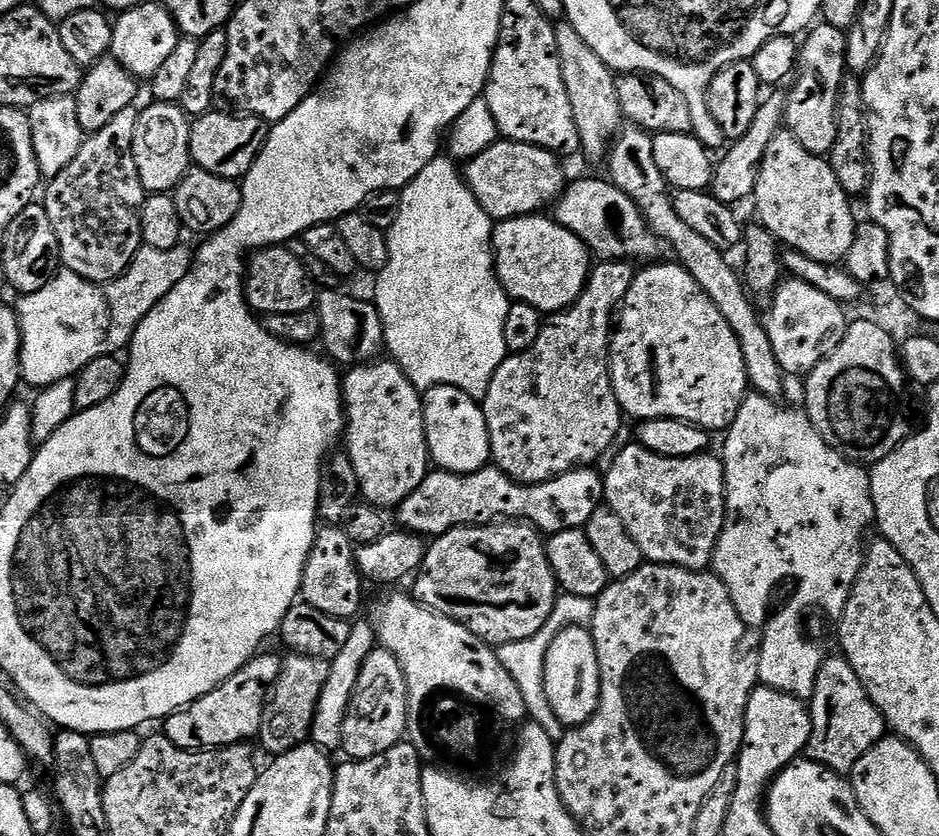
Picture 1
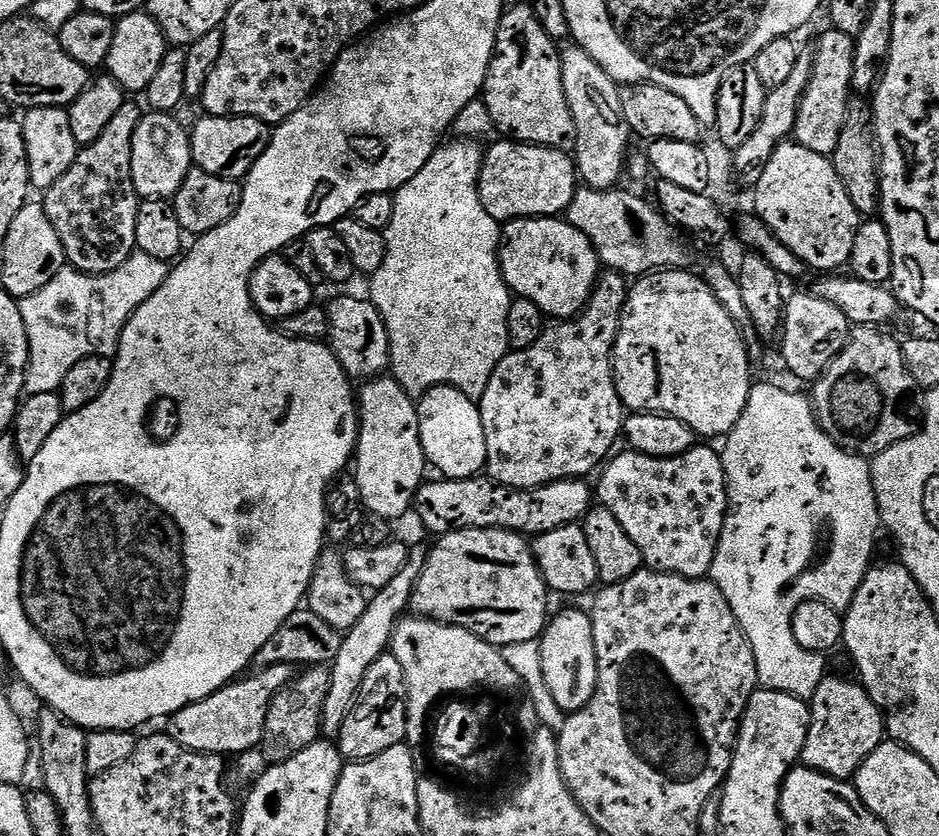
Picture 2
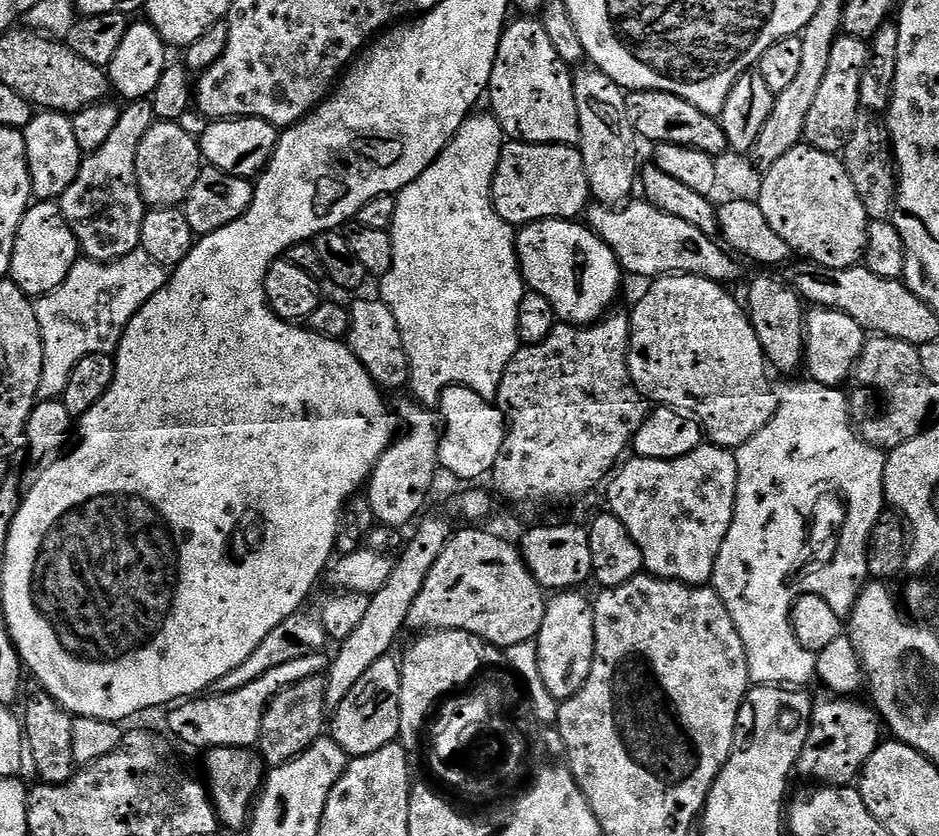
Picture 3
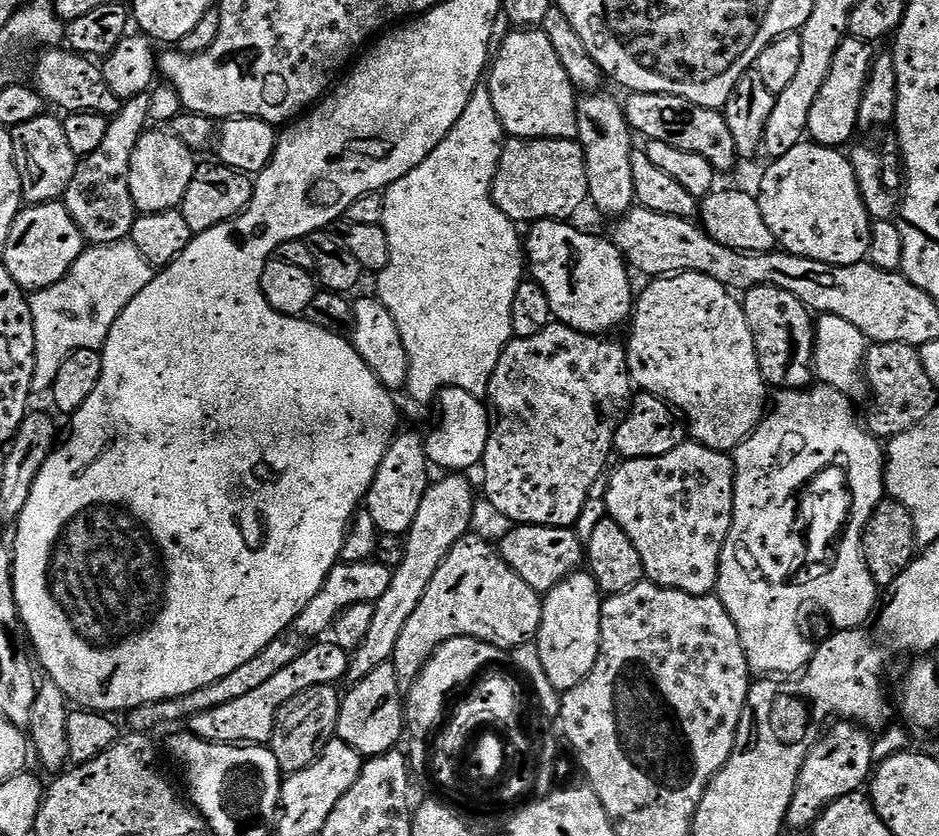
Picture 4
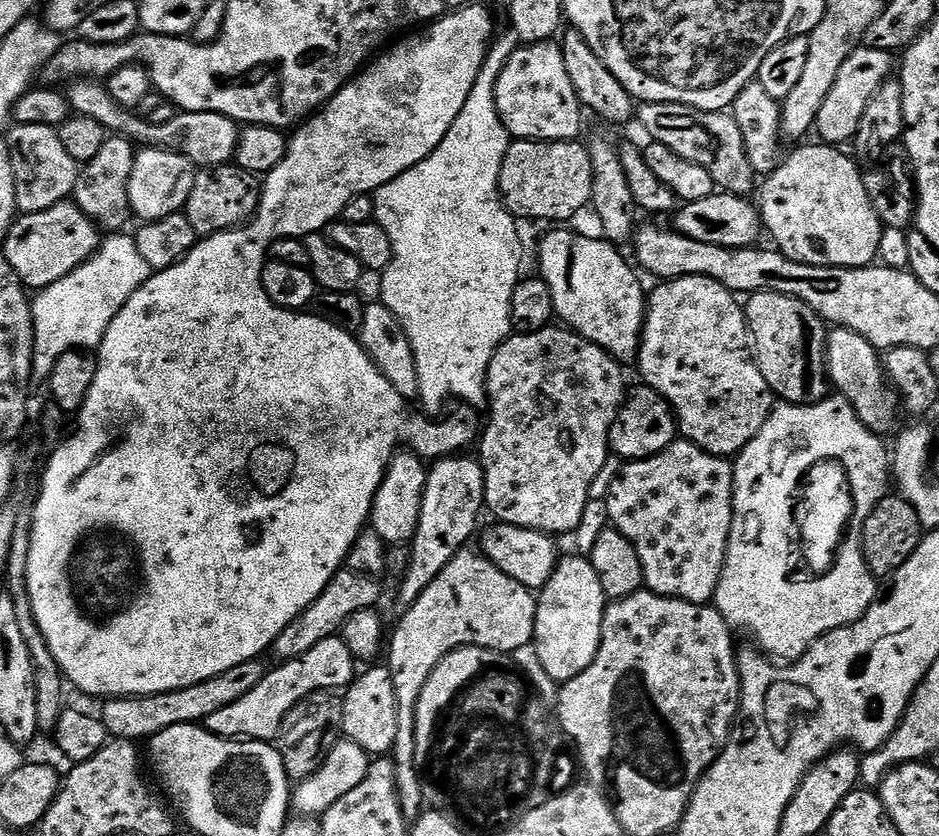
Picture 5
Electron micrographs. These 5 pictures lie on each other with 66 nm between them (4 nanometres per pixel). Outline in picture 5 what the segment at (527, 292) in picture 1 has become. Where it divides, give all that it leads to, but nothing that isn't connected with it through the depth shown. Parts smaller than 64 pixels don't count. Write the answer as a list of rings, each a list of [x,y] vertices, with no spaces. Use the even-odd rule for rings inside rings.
[[[560,226],[557,232],[548,232],[540,240],[540,272],[539,275],[550,286],[550,294],[554,298],[555,315],[560,316],[571,331],[582,338],[594,342],[602,350],[606,350],[614,359],[621,362],[635,361],[640,355],[640,335],[644,332],[646,315],[646,288],[640,285],[636,277],[637,269],[624,261],[621,249],[617,245],[603,239],[595,240],[592,236],[579,236],[576,232],[567,232],[567,227]]]

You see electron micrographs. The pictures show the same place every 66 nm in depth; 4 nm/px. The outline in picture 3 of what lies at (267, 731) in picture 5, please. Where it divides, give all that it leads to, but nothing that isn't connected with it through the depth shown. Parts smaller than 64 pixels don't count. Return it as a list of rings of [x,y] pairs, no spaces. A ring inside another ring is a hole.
[[[324,652],[306,654],[306,658],[294,658],[294,662],[286,662],[286,666],[274,666],[274,670],[269,670],[267,674],[262,674],[258,682],[250,682],[250,686],[242,686],[242,690],[230,690],[219,694],[204,694],[199,698],[188,698],[177,703],[171,709],[168,716],[168,728],[184,744],[189,744],[192,748],[247,748],[259,745],[260,731],[262,730],[262,718],[267,710],[269,702],[280,693],[280,689],[289,688],[306,678],[324,676],[330,667],[330,660]]]

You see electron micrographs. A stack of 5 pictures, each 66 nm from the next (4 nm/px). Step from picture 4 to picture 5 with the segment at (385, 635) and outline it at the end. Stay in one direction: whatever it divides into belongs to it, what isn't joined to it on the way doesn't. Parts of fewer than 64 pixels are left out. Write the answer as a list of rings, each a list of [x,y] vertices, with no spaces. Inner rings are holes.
[[[465,454],[445,456],[428,468],[428,481],[422,498],[422,510],[418,530],[410,541],[412,561],[406,574],[399,581],[400,600],[404,606],[412,605],[442,574],[442,570],[465,547],[464,544],[472,535],[475,537],[476,523],[480,520],[480,511],[485,511],[484,502],[484,470],[479,459],[472,460]]]

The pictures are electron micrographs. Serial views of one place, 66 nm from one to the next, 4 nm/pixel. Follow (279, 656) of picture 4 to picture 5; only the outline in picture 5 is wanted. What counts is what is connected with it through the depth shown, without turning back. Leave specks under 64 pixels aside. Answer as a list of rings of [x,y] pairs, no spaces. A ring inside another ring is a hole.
[[[259,659],[247,660],[206,682],[198,682],[189,688],[179,688],[173,692],[163,692],[153,696],[118,696],[103,701],[102,719],[109,737],[133,742],[147,742],[162,730],[179,724],[200,724],[218,710],[238,702],[238,698],[250,694],[258,682],[262,682],[266,671]],[[141,740],[141,741],[140,741]]]

